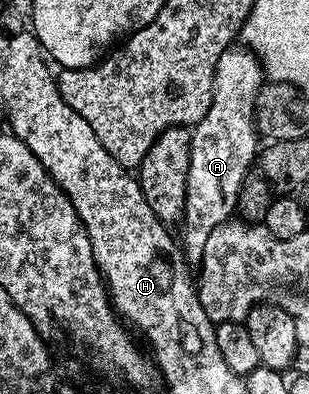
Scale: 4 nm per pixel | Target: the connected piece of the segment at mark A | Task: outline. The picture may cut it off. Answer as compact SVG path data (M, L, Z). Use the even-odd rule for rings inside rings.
M225 50L220 60L216 60L212 104L208 104L204 120L192 127L184 219L186 231L182 238L180 234L181 249L190 264L201 263L204 244L208 244L208 236L212 236L212 228L229 222L235 213L241 182L251 173L253 166L250 165L253 162L255 165L260 150L258 131L254 129L254 101L258 89L264 85L264 75L261 65L249 53L239 50Z

